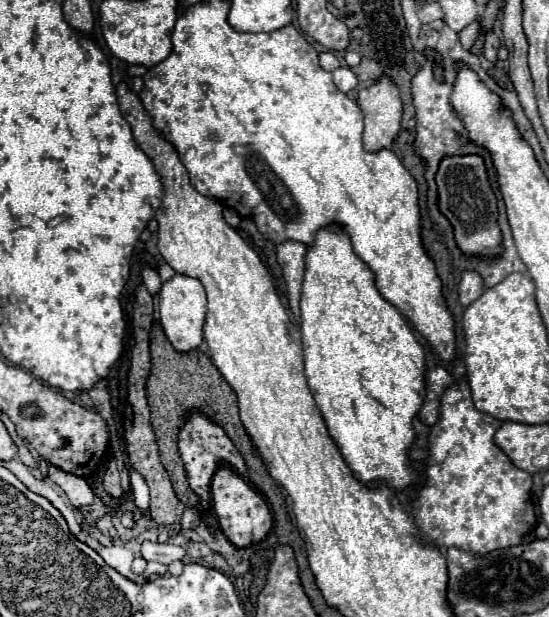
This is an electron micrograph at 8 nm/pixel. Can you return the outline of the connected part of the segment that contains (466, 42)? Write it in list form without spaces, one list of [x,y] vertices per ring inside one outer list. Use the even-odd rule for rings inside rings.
[[[472,22],[472,24],[468,24],[468,26],[460,32],[460,42],[462,42],[462,46],[464,46],[466,50],[470,50],[470,46],[474,44],[474,40],[476,40],[476,36],[478,36],[478,30],[480,30],[480,24],[478,24],[478,22]]]

